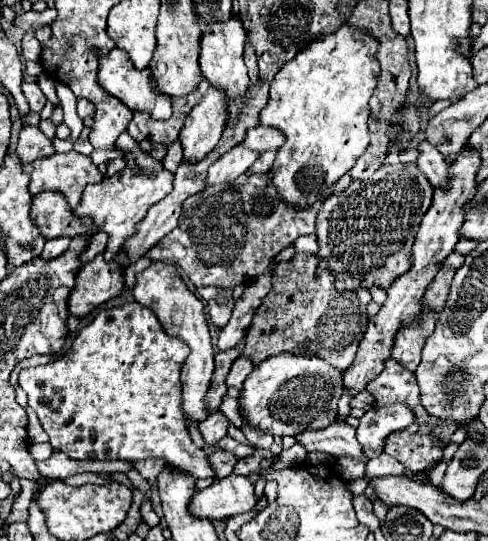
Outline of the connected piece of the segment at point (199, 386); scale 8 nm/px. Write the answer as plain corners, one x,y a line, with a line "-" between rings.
155,262
143,274
137,274
137,286
135,286
135,300
147,308
151,308
159,322
165,326
165,332
171,336
181,338
183,342
189,344
191,354
185,360
185,366
181,370
181,382
183,382
183,414
187,418
187,424
199,426
207,416
209,410
205,406
205,394
209,390
215,362
213,362
213,344
209,336
209,328
205,322
205,312
203,312
203,302
195,298
195,294
185,286
181,280
179,272
175,266
167,262

